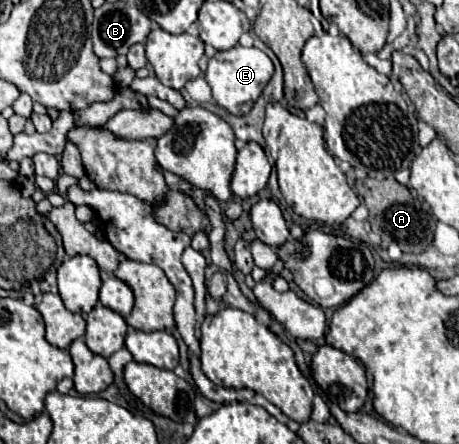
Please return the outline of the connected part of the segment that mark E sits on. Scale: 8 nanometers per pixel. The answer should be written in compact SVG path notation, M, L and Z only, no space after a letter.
M236 45L228 51L218 51L208 61L206 81L210 83L212 97L220 107L228 109L232 115L244 115L256 103L258 95L264 91L264 87L270 81L272 73L274 73L274 65L272 65L270 57L264 51L260 51L256 47Z

